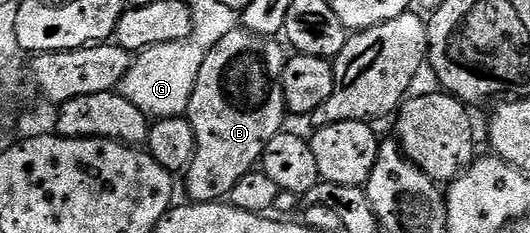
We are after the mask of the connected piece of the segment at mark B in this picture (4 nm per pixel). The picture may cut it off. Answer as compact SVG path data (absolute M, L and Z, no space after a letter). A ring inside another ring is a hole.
M237 29L217 41L211 51L203 56L201 73L193 89L193 97L185 116L191 122L195 134L195 156L187 166L187 199L192 203L218 203L230 196L233 185L245 177L245 173L256 170L262 160L269 141L284 130L283 115L288 114L283 96L283 65L285 54L275 44L274 38L255 32Z

